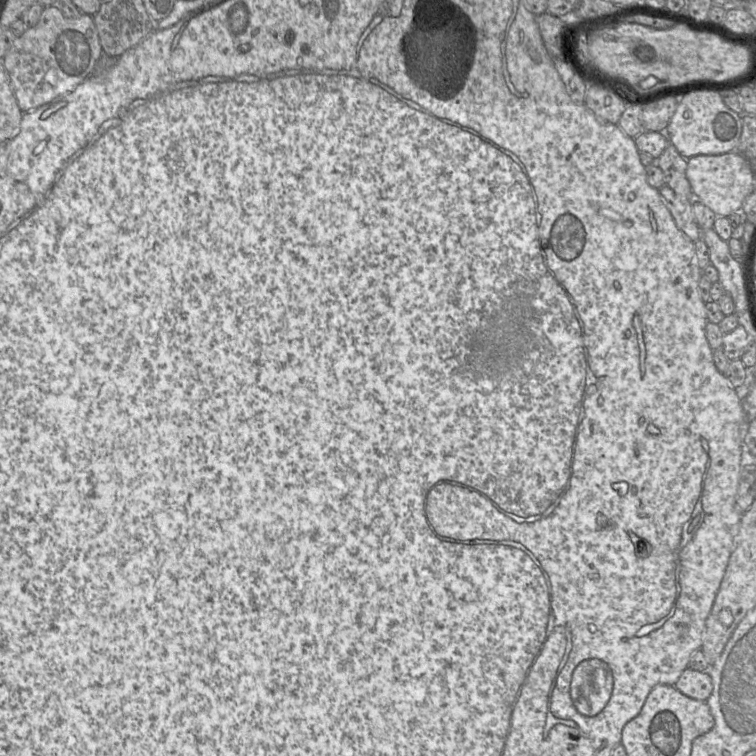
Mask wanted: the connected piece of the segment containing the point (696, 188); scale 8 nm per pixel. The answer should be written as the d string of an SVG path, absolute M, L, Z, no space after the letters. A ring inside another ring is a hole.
M736 150L720 155L696 155L687 159L686 178L694 199L710 208L717 217L728 217L741 210L755 186L750 162Z

